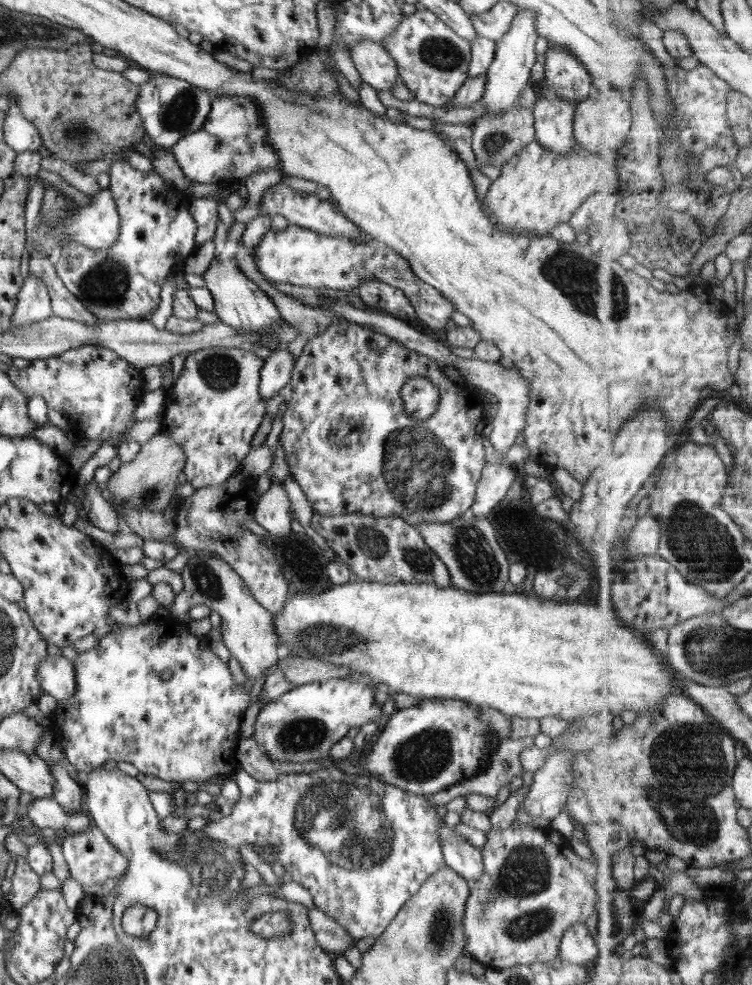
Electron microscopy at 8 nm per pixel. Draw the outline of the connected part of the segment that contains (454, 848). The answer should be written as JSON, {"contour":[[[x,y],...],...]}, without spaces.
{"contour":[[[441,824],[438,839],[442,840],[442,852],[446,866],[466,877],[472,883],[484,872],[483,855],[480,849],[474,848],[462,839],[454,829]]]}

